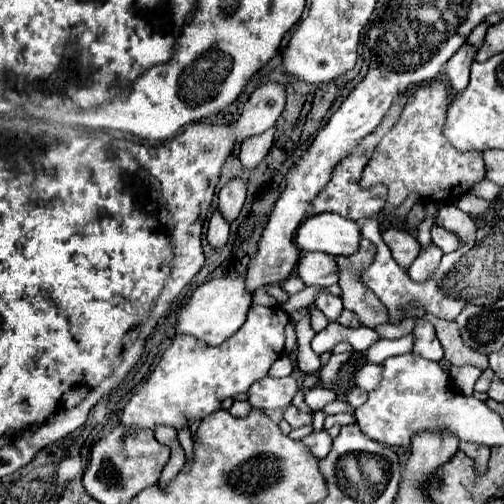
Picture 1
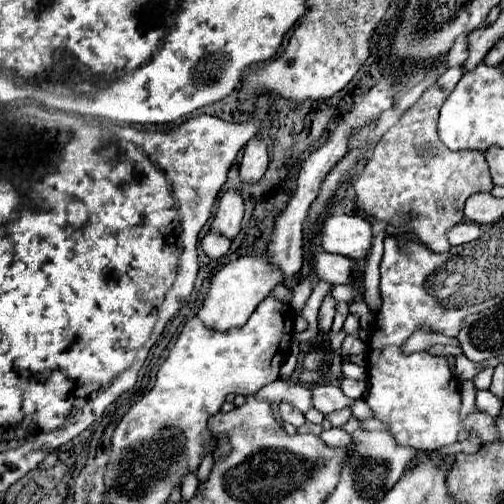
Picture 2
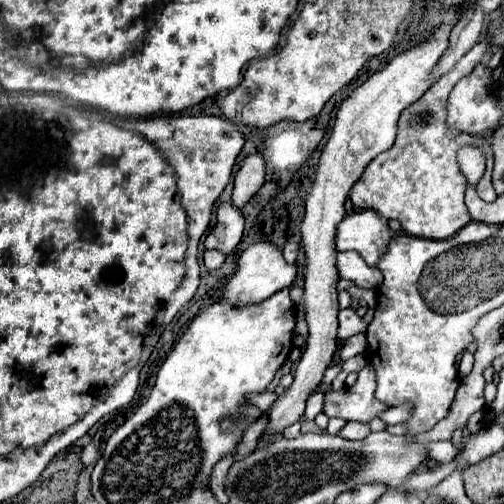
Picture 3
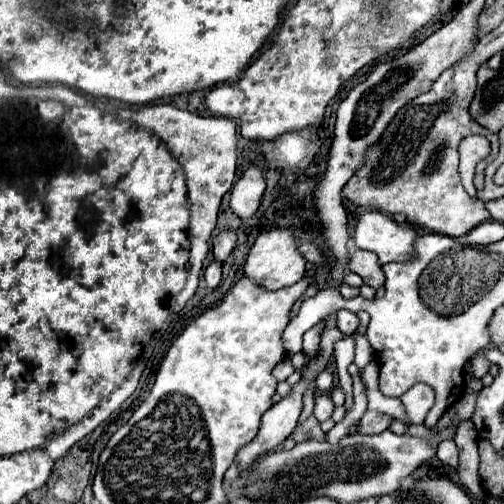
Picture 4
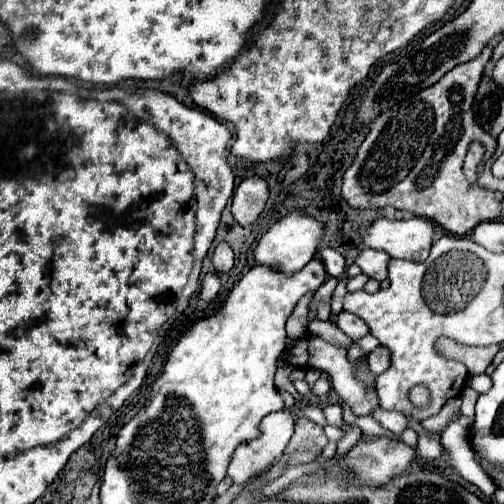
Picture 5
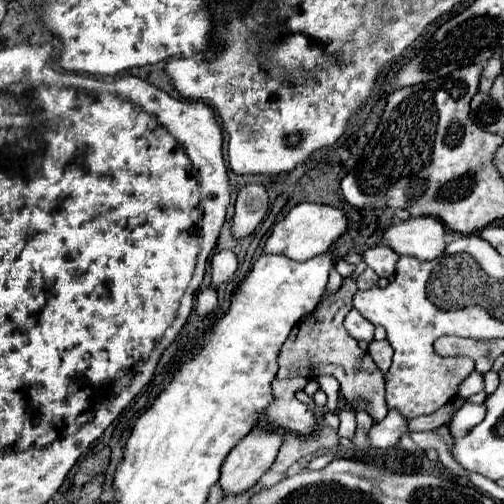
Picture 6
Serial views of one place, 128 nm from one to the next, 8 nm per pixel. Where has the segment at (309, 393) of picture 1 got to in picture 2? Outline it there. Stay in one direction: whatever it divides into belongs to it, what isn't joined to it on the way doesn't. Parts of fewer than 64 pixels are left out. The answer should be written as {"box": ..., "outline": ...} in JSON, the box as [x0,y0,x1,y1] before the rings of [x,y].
{"box":[312,384,352,414],"outline":[[[318,384],[312,388],[312,404],[318,412],[330,414],[334,410],[342,410],[348,404],[352,404],[350,398],[344,396],[344,392],[338,386],[332,384]]]}

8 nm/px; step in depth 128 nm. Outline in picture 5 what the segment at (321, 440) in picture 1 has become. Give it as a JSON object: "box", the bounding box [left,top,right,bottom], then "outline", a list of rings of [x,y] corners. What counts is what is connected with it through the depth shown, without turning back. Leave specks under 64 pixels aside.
{"box":[370,408,408,436],"outline":[[[374,408],[372,414],[370,414],[376,422],[382,424],[382,428],[390,430],[392,434],[400,436],[404,428],[408,428],[408,422],[404,418],[402,412],[396,412],[396,410],[384,410],[384,408]]]}

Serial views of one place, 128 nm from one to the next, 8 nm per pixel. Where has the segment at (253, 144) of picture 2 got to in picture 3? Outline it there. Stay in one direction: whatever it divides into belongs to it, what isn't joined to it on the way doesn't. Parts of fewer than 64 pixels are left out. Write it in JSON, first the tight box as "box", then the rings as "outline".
{"box":[232,152,266,208],"outline":[[[260,152],[244,158],[244,162],[234,178],[232,204],[242,208],[250,200],[250,196],[260,190],[260,186],[264,184],[264,170],[266,170],[266,164],[264,164],[264,158]]]}

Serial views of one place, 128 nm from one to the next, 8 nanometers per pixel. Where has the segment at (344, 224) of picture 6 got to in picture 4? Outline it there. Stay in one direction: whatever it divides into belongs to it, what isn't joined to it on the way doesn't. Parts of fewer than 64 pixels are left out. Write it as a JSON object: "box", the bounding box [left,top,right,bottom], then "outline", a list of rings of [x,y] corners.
{"box":[244,228,306,290],"outline":[[[274,228],[270,232],[260,234],[252,244],[244,266],[244,276],[266,290],[280,290],[296,284],[304,276],[304,264],[306,260],[296,250],[296,238],[292,236],[292,232],[286,228]]]}

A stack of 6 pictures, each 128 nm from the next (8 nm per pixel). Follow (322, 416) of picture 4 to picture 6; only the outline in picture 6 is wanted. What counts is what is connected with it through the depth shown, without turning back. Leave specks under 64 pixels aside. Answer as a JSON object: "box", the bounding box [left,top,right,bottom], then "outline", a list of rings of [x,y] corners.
{"box":[336,408,356,438],"outline":[[[352,408],[348,410],[336,410],[338,418],[340,418],[340,426],[338,426],[338,434],[344,438],[352,438],[354,430],[356,430],[356,412]]]}

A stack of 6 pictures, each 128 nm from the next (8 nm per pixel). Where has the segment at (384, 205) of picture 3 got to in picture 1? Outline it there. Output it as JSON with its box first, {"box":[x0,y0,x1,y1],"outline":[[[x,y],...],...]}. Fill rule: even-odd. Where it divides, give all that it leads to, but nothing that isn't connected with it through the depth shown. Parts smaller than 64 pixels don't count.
{"box":[360,80,484,282],"outline":[[[432,80],[416,88],[402,110],[398,124],[380,140],[370,162],[362,172],[360,186],[386,184],[388,200],[384,214],[392,214],[410,192],[416,192],[424,202],[456,200],[470,190],[472,184],[484,178],[482,152],[460,152],[442,134],[448,108],[448,86],[442,80]],[[430,244],[430,246],[412,262],[412,266],[408,268],[408,276],[410,276],[414,282],[426,282],[426,280],[434,274],[434,270],[438,268],[440,258],[442,258],[442,252],[440,252],[434,244]]]}

